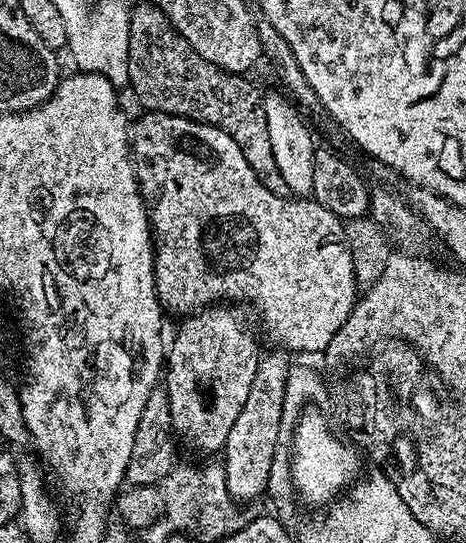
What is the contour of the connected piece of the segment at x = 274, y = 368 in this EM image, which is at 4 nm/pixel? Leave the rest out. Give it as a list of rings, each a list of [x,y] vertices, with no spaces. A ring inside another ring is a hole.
[[[280,350],[263,353],[257,362],[256,375],[248,392],[248,399],[228,434],[222,451],[222,465],[228,492],[233,500],[246,502],[266,492],[268,478],[275,454],[278,451],[278,436],[282,430],[284,390],[290,369],[289,357]]]

